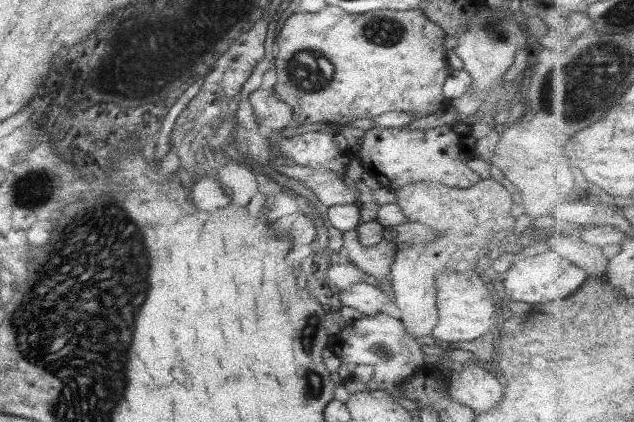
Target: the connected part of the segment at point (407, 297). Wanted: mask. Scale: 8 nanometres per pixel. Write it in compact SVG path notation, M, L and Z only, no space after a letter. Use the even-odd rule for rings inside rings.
M493 177L480 178L475 185L466 188L416 181L395 188L393 192L395 204L399 206L405 221L425 224L437 232L437 239L431 243L400 243L389 267L389 294L401 312L398 321L403 325L406 335L418 341L430 335L438 319L435 274L443 270L478 271L478 254L487 251L502 234L521 232L527 222L513 218L510 210L515 203L510 193Z

